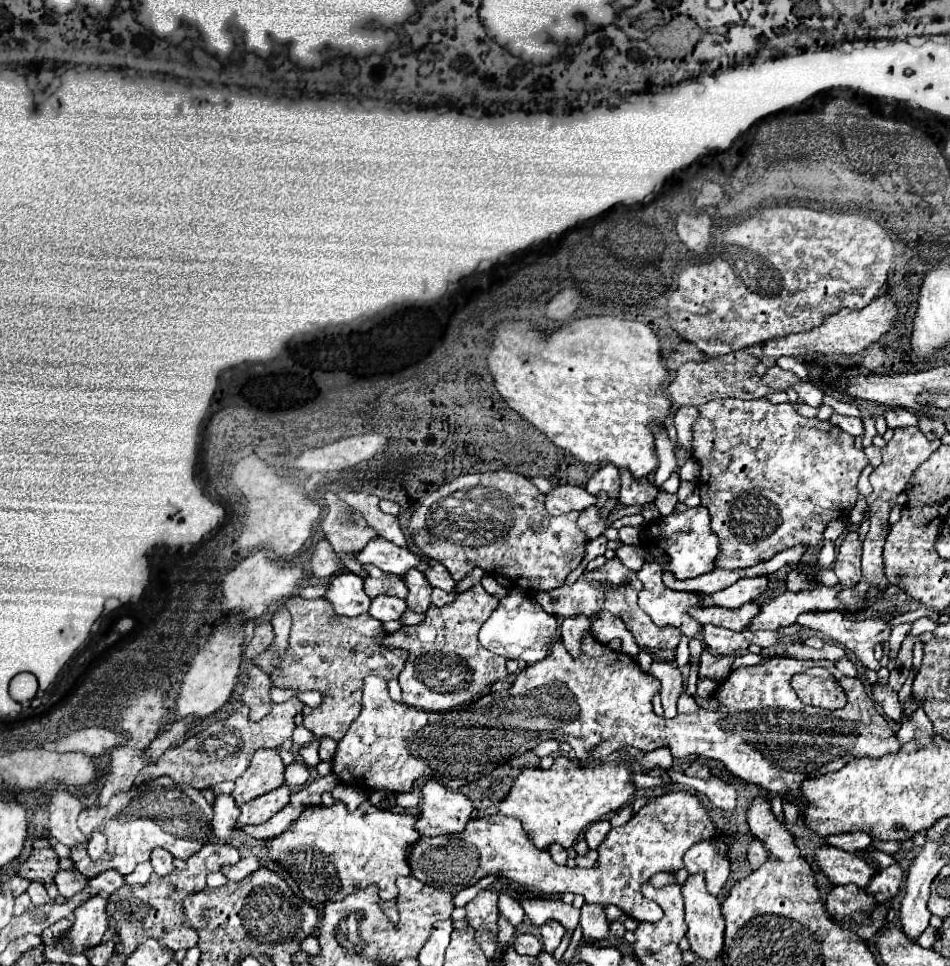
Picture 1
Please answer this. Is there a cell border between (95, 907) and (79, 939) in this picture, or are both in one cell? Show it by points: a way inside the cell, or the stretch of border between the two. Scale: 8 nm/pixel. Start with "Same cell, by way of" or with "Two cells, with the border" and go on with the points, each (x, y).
Same cell, by way of (90, 911)

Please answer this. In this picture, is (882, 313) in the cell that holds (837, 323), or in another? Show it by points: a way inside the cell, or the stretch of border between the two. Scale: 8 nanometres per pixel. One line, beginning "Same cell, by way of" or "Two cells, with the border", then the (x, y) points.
Same cell, by way of (862, 318)

